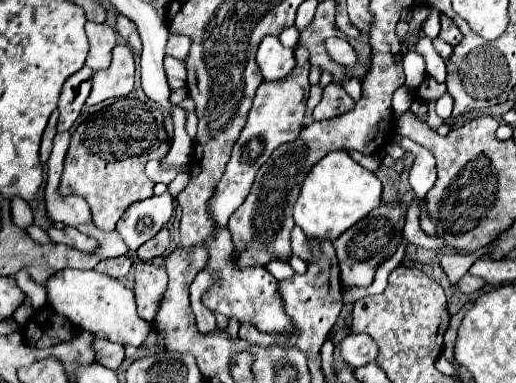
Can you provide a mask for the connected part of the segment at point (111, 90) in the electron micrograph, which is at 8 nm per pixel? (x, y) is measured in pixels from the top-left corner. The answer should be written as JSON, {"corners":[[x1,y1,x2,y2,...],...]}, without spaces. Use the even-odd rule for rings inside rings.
{"corners":[[126,44,112,50,112,64,106,70,94,72,92,92,86,104,98,104,108,98,128,96,134,86,134,56]]}

